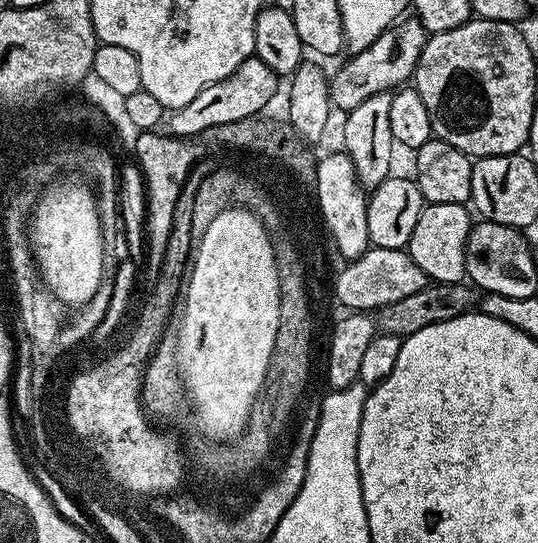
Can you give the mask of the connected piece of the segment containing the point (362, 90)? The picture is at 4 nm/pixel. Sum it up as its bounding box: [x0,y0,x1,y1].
[331,18,430,112]

